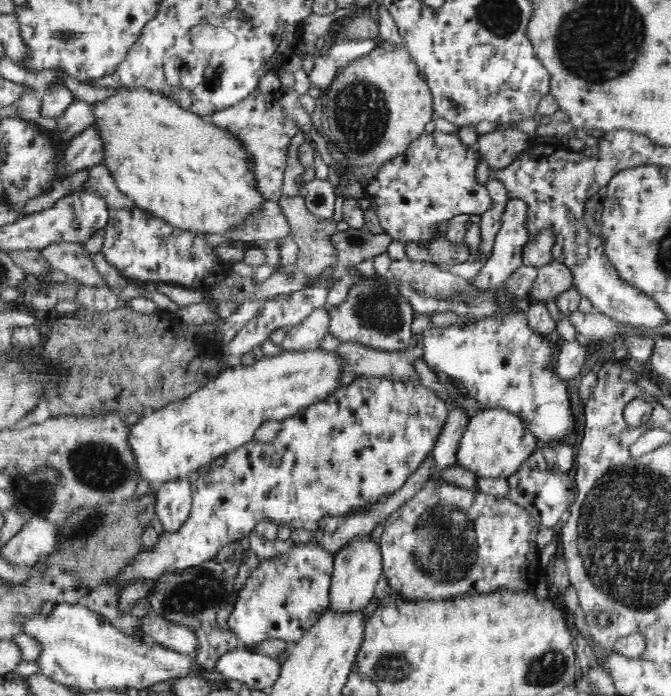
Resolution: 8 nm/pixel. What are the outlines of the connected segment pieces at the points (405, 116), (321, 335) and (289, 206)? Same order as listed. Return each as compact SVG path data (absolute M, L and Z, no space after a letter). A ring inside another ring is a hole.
M383 40L376 48L374 48L374 50L370 50L368 54L364 54L364 56L360 56L360 58L352 60L348 66L337 71L337 74L330 83L330 86L324 91L324 96L327 102L324 109L324 121L326 124L325 128L327 134L338 140L338 149L347 155L347 159L343 163L345 169L352 172L352 176L354 176L358 182L361 182L362 186L364 186L364 184L366 184L372 176L374 176L383 167L384 163L388 162L391 158L404 154L409 144L413 140L416 140L416 137L425 132L424 127L426 124L434 120L435 115L432 106L432 95L427 82L424 78L421 78L419 74L420 70L417 68L417 64L414 63L414 59L412 59L412 57L408 54L408 49L406 49L404 44L390 46L390 44L386 44L386 41Z
M328 306L316 309L301 324L289 328L282 349L292 352L319 349L328 335L329 323Z
M282 196L276 203L280 206L280 211L284 213L284 217L288 219L292 231L291 236L293 236L294 242L298 244L297 266L311 278L318 276L326 266L334 264L334 260L336 260L336 250L330 243L330 236L336 232L337 223L334 220L318 218L310 213L302 196Z

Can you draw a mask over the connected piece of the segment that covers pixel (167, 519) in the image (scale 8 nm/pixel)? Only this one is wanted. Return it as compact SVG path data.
M166 480L157 484L154 490L154 514L165 531L176 532L190 514L193 497L191 483Z

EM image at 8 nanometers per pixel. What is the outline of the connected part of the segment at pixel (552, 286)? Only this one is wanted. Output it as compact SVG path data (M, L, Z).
M550 261L536 270L536 278L528 290L529 302L548 300L557 298L566 292L572 284L572 273L568 267L564 267L558 261Z

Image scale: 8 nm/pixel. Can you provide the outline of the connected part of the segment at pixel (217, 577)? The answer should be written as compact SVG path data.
M240 541L231 542L218 551L207 563L162 575L145 598L148 610L170 622L188 627L196 635L196 650L192 656L204 668L215 670L217 657L237 644L225 626L225 618L232 612L235 577L244 550Z

